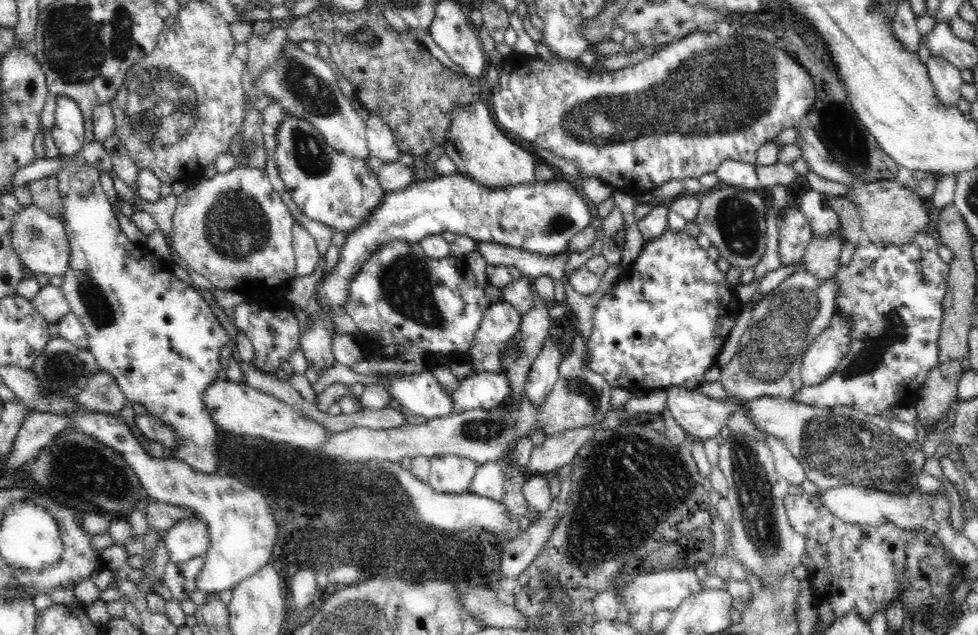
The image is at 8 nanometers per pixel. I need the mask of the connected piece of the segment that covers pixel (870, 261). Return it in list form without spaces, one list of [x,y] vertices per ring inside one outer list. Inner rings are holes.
[[[920,232],[908,244],[874,244],[864,242],[847,265],[836,272],[838,292],[836,305],[841,316],[853,324],[852,341],[847,356],[842,358],[836,372],[821,384],[804,386],[793,400],[818,408],[846,405],[867,415],[880,415],[892,406],[915,406],[920,387],[930,370],[938,364],[938,338],[943,320],[943,298],[947,291],[949,264],[938,255],[939,240],[932,232]]]

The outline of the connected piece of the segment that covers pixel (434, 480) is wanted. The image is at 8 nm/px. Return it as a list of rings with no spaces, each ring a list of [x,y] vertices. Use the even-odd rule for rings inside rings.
[[[452,453],[434,456],[428,484],[439,493],[464,494],[469,492],[472,477],[479,467],[468,458]]]

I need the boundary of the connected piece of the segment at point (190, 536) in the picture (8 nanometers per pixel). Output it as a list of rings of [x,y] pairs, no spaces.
[[[188,516],[174,523],[165,532],[169,562],[182,564],[207,552],[210,526],[203,516]]]

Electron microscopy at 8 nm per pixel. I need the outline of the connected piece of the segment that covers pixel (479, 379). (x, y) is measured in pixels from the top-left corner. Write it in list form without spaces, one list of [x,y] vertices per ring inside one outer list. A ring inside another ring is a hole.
[[[504,372],[476,373],[464,378],[451,394],[456,414],[476,408],[488,410],[506,403],[510,381]]]

